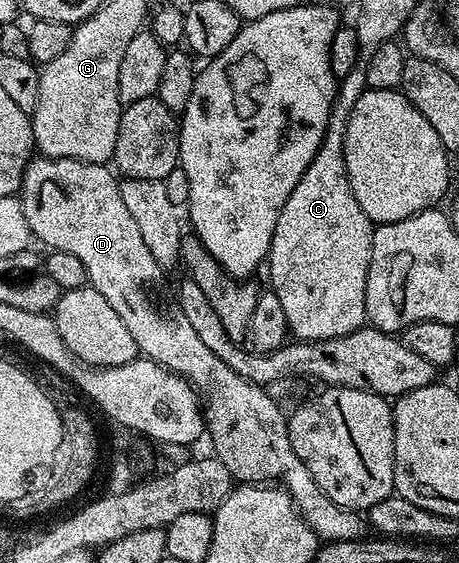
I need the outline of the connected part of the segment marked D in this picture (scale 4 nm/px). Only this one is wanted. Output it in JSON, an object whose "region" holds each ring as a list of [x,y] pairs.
{"region":[[[43,155],[30,160],[19,193],[30,233],[36,239],[38,236],[46,244],[46,249],[75,254],[75,258],[83,262],[83,267],[87,269],[88,287],[99,290],[99,294],[103,294],[103,298],[107,298],[107,303],[115,309],[115,314],[123,318],[131,338],[135,338],[138,353],[144,359],[154,360],[155,363],[169,368],[176,376],[185,377],[193,385],[193,391],[202,397],[210,396],[210,400],[205,400],[203,404],[207,440],[209,436],[210,442],[213,443],[212,455],[216,456],[219,462],[223,462],[223,466],[227,466],[234,481],[241,484],[276,482],[289,493],[298,514],[305,519],[307,526],[311,526],[318,541],[362,539],[362,517],[360,520],[357,517],[360,515],[352,508],[344,508],[331,502],[331,498],[327,498],[327,494],[319,490],[319,482],[311,478],[311,470],[303,466],[299,454],[295,454],[291,446],[286,413],[281,413],[280,406],[265,393],[268,391],[262,385],[253,384],[247,378],[235,374],[235,370],[231,370],[227,362],[223,362],[208,347],[203,346],[202,339],[195,334],[194,327],[187,322],[187,318],[180,314],[168,316],[153,301],[153,292],[149,287],[159,271],[158,262],[151,250],[147,250],[147,242],[143,242],[143,233],[123,202],[118,177],[112,171],[109,173],[109,170],[104,164],[92,164],[82,160],[53,160],[50,156]]]}

